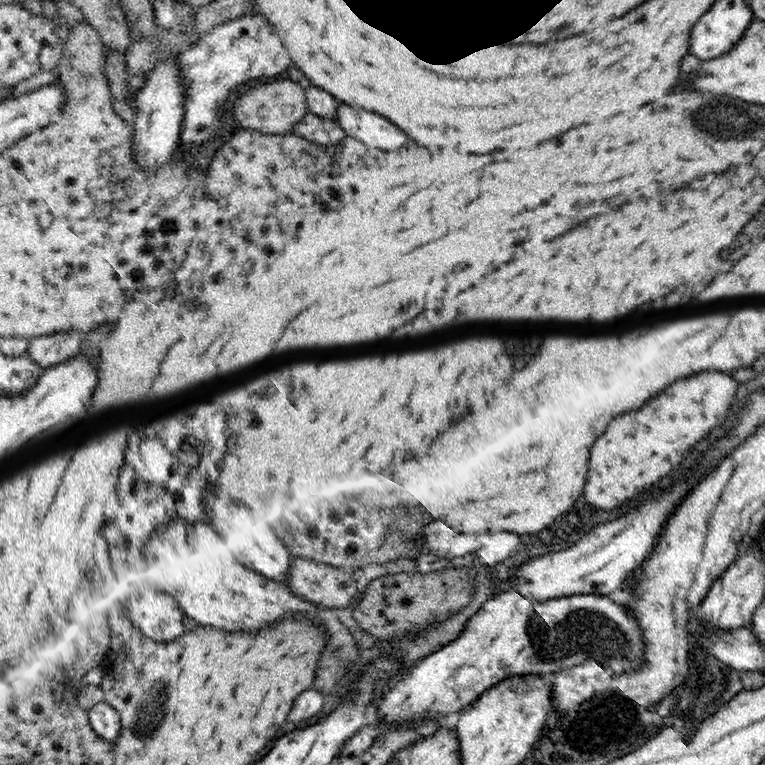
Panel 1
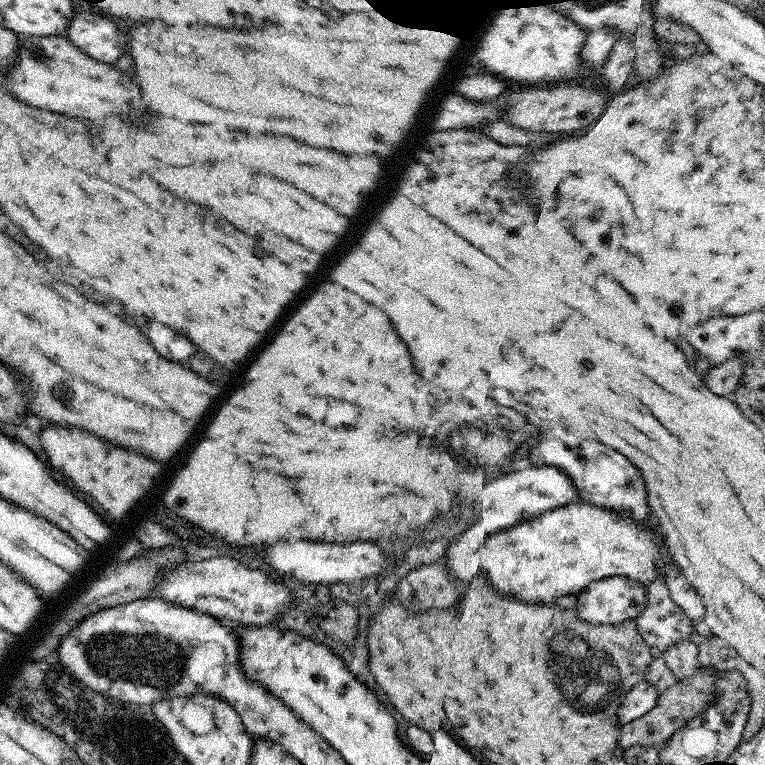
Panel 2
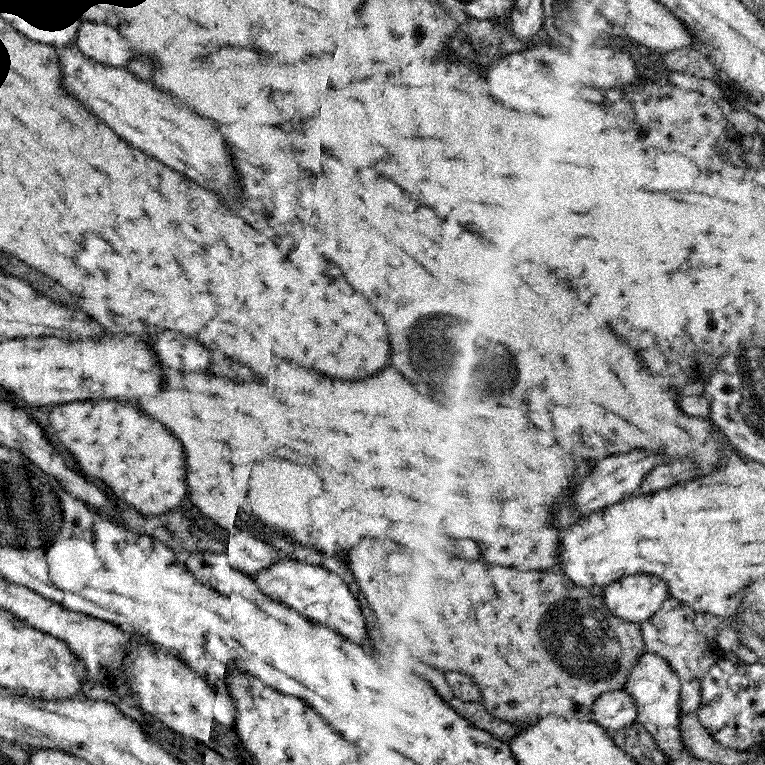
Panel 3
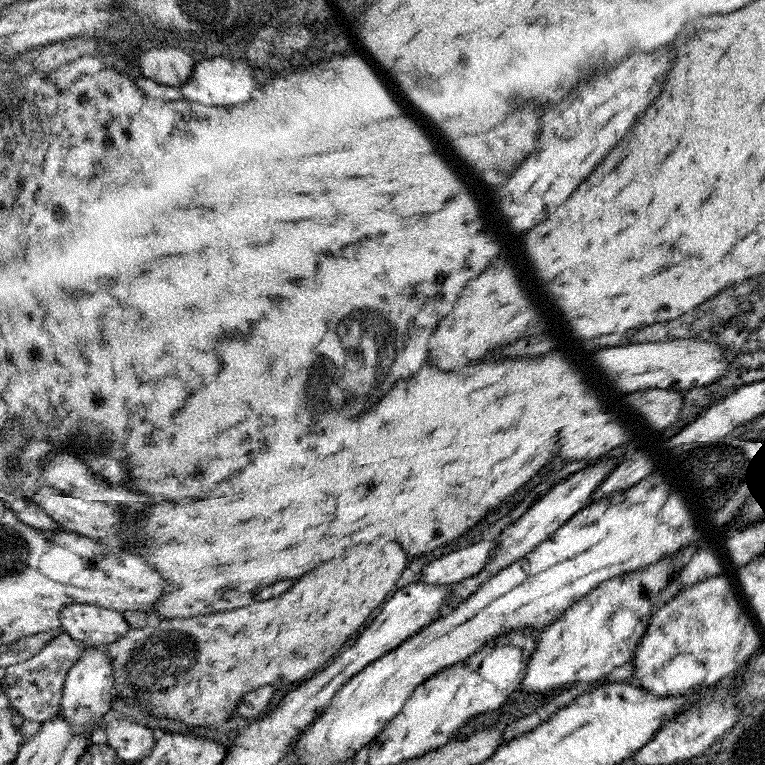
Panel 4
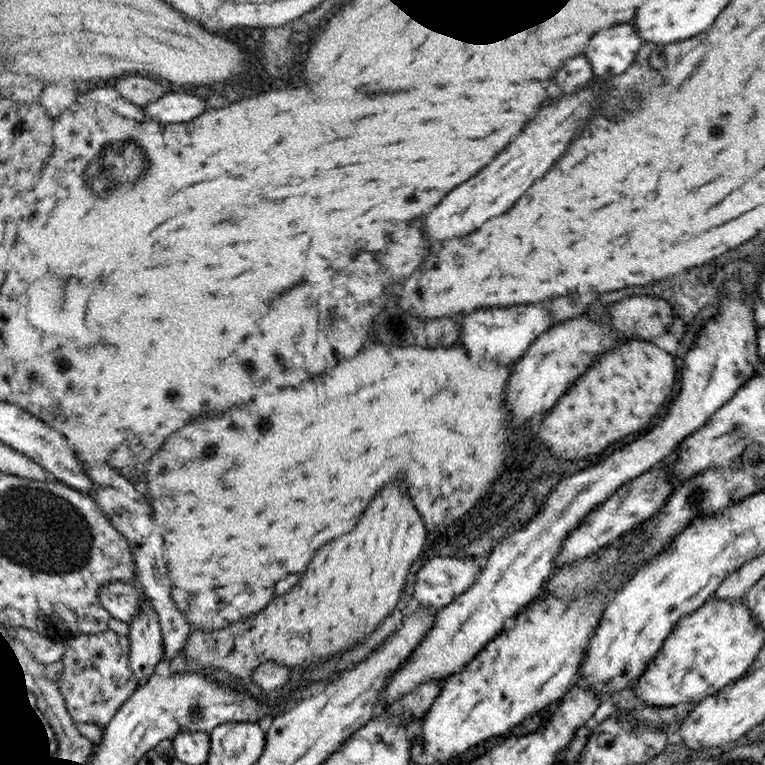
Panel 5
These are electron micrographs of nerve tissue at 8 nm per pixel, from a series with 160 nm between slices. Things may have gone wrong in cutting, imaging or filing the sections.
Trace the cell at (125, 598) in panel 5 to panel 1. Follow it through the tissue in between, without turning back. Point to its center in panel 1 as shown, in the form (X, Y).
(157, 616)

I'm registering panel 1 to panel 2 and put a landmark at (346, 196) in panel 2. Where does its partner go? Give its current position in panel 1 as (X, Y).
(457, 190)

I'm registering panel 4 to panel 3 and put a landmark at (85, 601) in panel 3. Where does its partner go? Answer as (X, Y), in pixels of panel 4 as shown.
(666, 555)

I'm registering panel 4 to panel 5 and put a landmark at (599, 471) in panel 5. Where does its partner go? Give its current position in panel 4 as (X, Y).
(598, 457)

